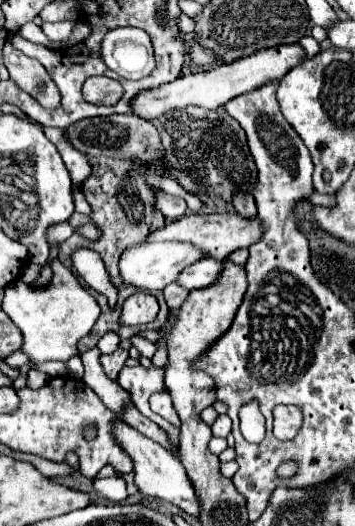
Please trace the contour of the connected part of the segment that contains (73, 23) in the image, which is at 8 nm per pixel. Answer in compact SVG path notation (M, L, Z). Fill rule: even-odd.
M67 19L67 21L57 21L57 23L43 23L41 29L51 41L67 41L71 33L75 31L79 19Z

